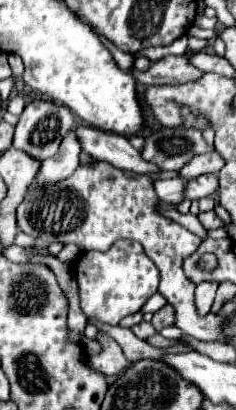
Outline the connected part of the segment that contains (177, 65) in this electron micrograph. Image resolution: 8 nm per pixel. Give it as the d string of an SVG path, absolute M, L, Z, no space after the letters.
M164 56L156 60L150 70L132 70L136 80L146 86L180 86L202 78L202 70L190 64L188 56Z

